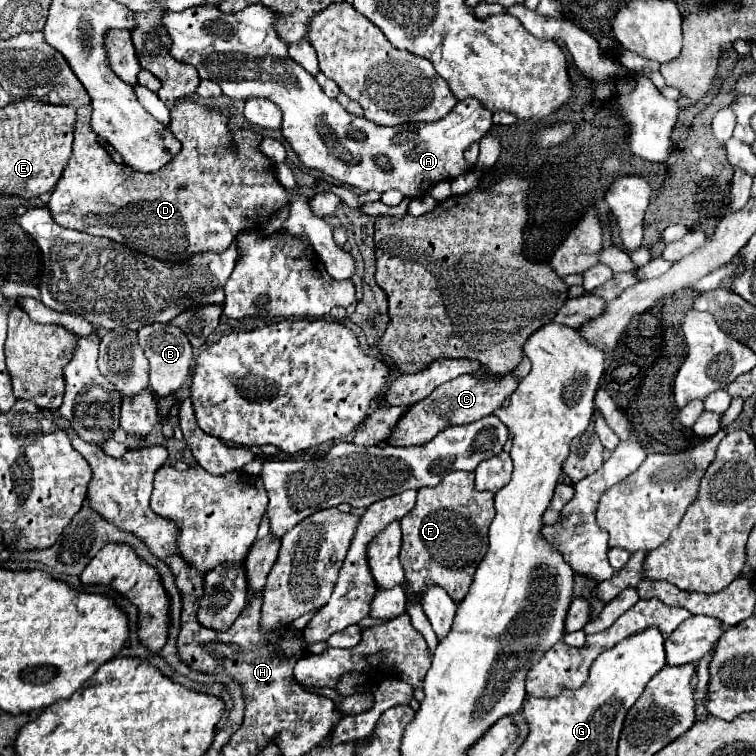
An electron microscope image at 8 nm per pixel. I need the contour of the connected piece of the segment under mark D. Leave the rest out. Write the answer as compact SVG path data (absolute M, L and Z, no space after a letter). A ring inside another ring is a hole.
M195 101L177 103L171 109L171 131L181 139L183 149L163 169L139 173L127 165L117 165L111 159L97 143L97 135L91 129L91 105L79 107L73 153L47 203L51 217L61 227L113 239L159 261L187 261L191 255L207 251L221 253L241 231L263 231L261 225L287 205L291 193L277 183L275 167L257 151L261 135L251 129L229 131L227 119L229 115L219 107L207 107ZM229 143L235 143L237 149L229 151Z

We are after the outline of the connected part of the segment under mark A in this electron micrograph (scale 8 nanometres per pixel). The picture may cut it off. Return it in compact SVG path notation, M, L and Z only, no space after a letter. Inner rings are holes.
M255 3L237 13L221 13L217 7L199 5L179 13L167 13L163 17L163 25L167 27L173 39L171 55L177 61L195 65L199 77L219 83L227 97L241 101L251 97L271 99L283 113L281 133L305 167L317 169L359 191L383 193L387 189L399 189L407 197L425 195L429 185L455 179L469 171L463 153L469 145L477 143L491 127L493 113L487 111L483 103L471 97L457 101L457 105L435 123L403 123L395 127L381 127L365 117L353 117L335 99L329 99L323 93L323 89L319 87L315 77L311 77L311 73L307 73L303 67L299 67L299 63L295 63L289 57L287 53L289 43L283 43L283 39L279 39L273 27L275 19L279 19L279 15L261 3Z

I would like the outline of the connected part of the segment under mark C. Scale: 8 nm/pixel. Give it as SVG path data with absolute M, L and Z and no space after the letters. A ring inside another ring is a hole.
M513 373L501 375L501 379L489 383L489 381L479 381L473 375L461 375L453 381L443 383L443 387L437 387L427 399L415 403L409 411L405 411L405 415L401 415L401 419L397 421L397 425L393 427L387 445L393 447L409 447L409 445L423 445L427 441L431 441L439 431L447 429L449 425L467 425L473 423L481 417L491 415L495 409L503 407L505 399L517 389L517 383L513 379Z

